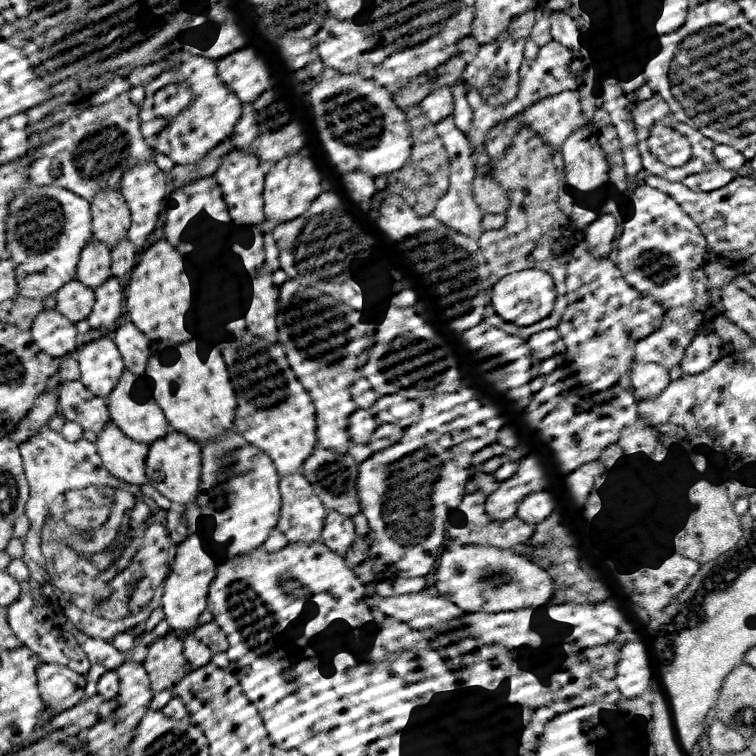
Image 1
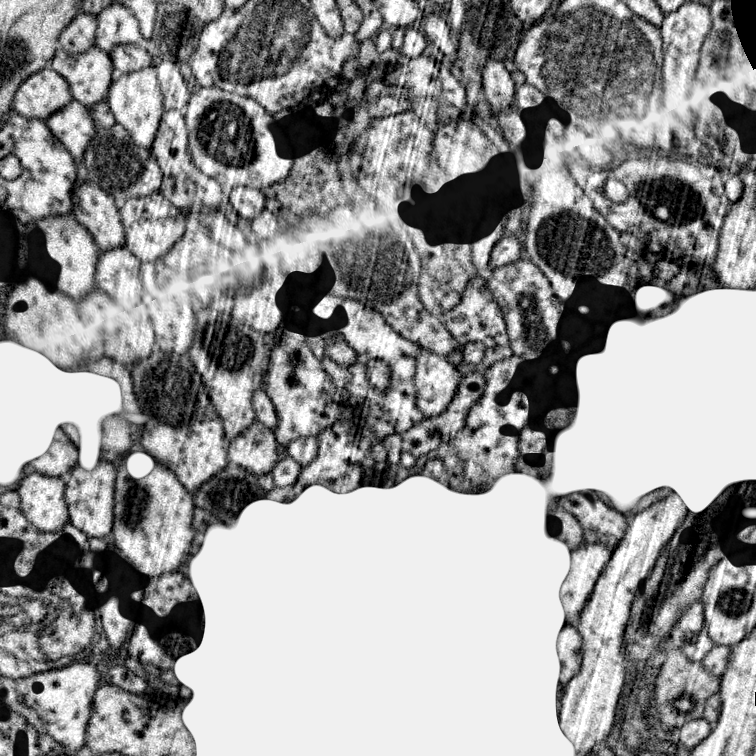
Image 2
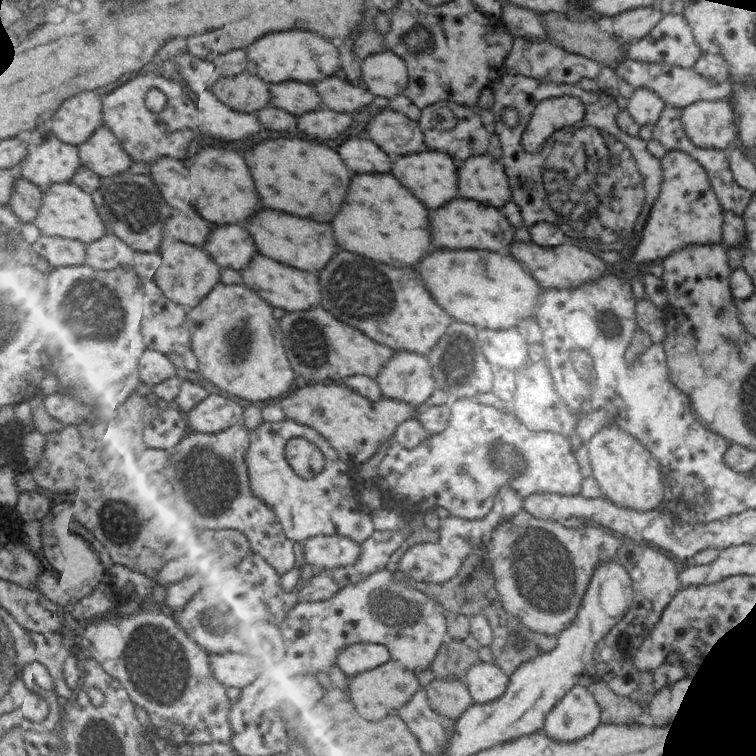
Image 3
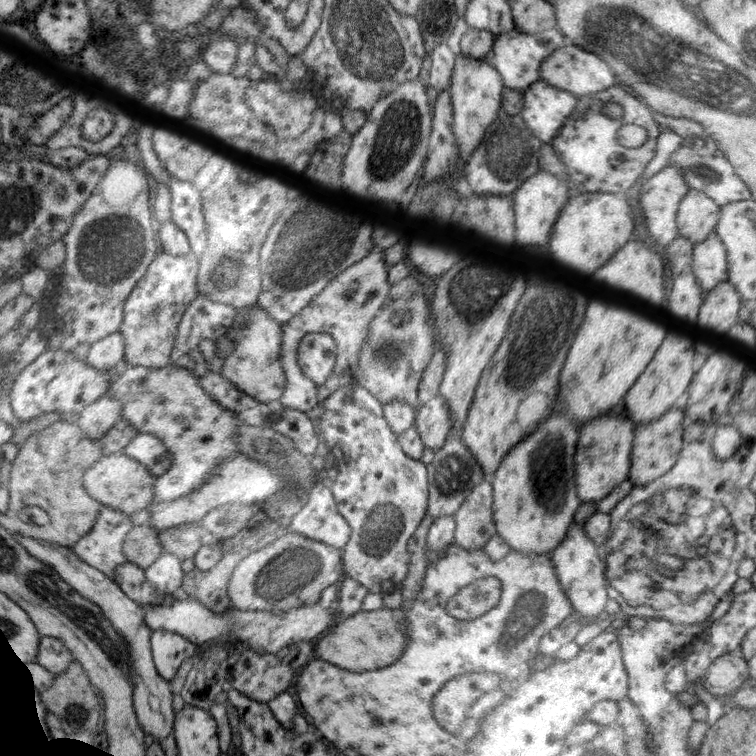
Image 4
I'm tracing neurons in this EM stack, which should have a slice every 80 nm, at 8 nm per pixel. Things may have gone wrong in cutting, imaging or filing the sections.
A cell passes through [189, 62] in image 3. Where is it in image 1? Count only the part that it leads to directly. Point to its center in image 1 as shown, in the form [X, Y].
[145, 189]

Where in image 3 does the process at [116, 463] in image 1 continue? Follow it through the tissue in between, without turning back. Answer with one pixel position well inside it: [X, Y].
[483, 180]

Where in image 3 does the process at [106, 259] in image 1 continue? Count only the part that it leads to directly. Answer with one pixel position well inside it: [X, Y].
[296, 98]

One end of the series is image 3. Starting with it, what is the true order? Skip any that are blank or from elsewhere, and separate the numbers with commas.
3, 2, 4, 1

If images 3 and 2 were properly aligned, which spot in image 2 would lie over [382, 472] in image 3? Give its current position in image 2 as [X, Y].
[345, 432]

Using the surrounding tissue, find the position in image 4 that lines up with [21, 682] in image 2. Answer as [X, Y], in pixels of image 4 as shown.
[691, 619]

